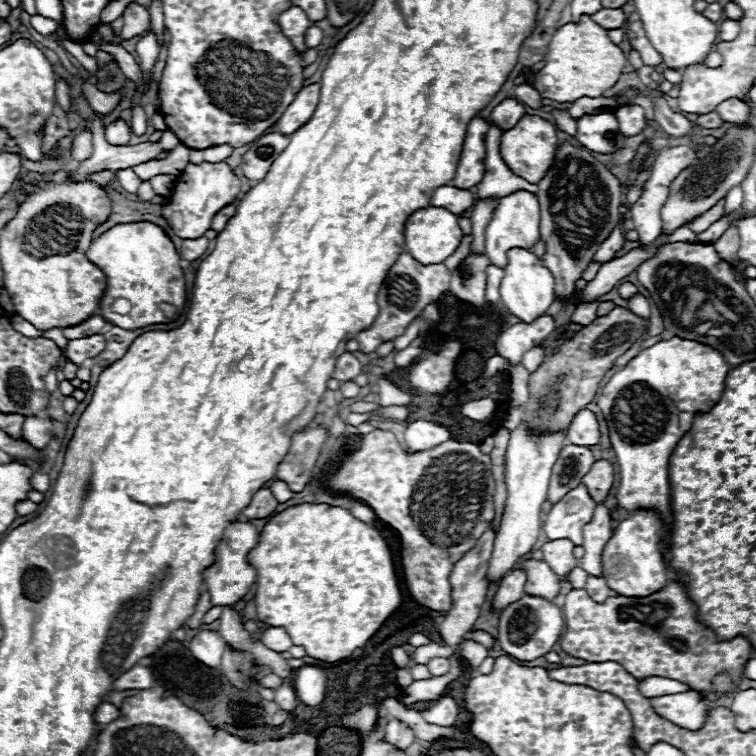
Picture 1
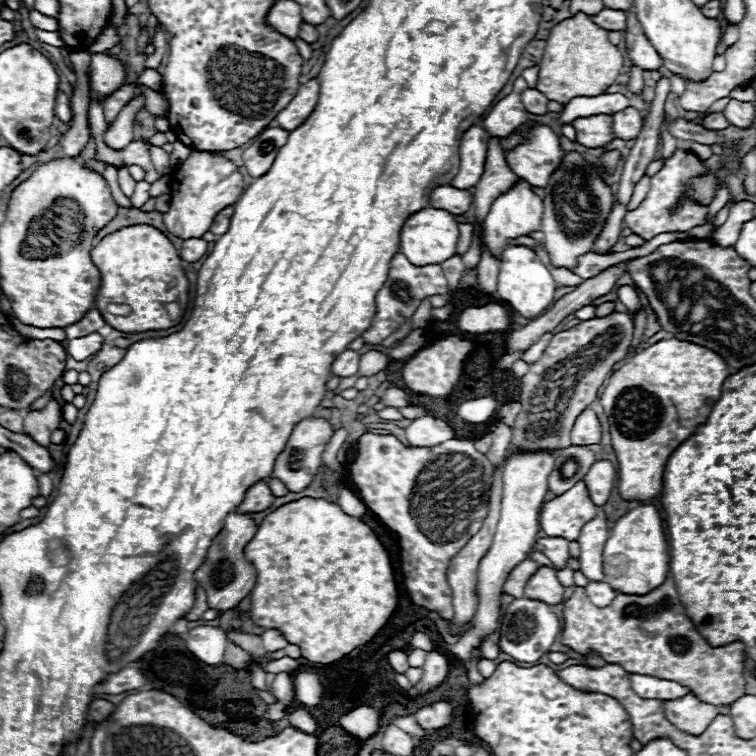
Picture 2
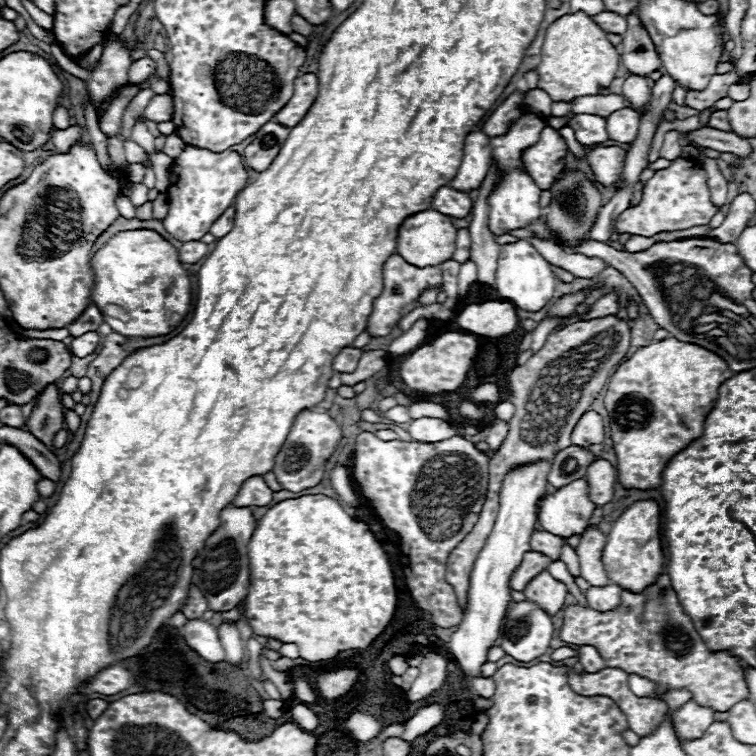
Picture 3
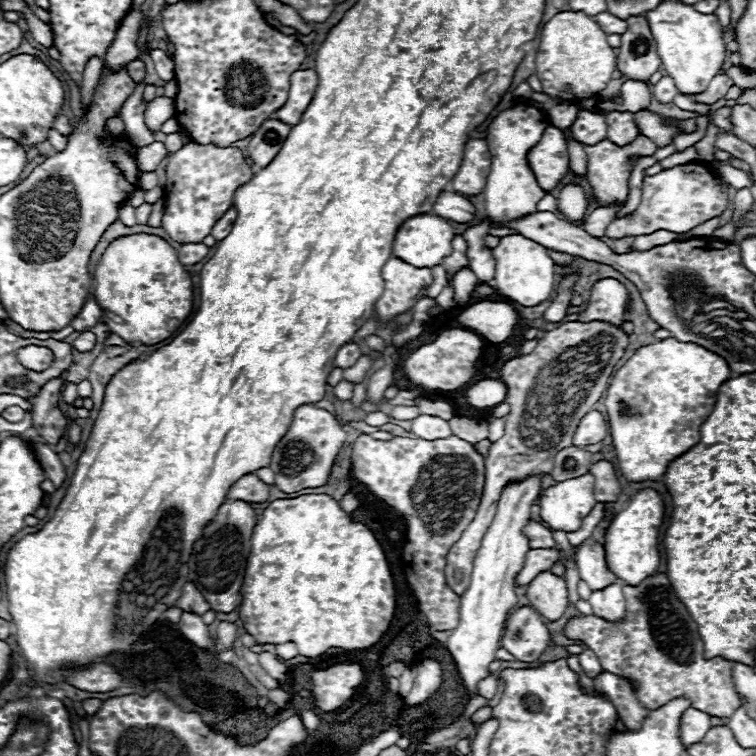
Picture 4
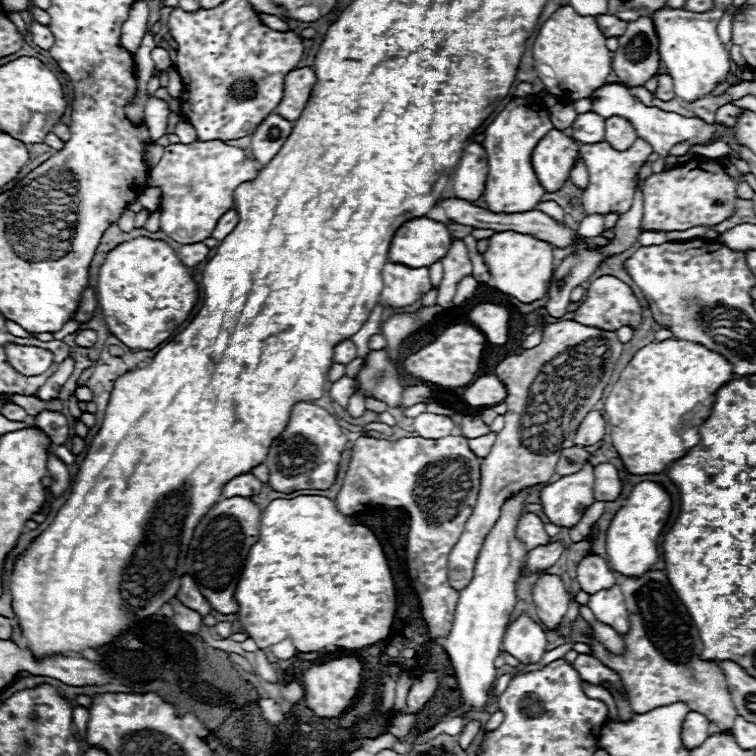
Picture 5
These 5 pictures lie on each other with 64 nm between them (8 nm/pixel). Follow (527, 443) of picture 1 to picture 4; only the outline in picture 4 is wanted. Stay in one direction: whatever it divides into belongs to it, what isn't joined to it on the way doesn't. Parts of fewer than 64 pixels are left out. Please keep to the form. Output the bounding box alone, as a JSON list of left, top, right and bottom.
[446,478,542,694]

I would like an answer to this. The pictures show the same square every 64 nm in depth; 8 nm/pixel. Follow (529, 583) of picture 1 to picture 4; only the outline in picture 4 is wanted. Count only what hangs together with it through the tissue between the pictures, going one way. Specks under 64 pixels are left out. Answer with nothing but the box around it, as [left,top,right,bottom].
[526,572,568,622]

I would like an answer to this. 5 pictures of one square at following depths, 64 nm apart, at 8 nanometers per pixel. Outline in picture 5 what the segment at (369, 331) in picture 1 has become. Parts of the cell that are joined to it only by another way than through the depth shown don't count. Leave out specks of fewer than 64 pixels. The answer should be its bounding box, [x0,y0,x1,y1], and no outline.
[380,262,432,308]

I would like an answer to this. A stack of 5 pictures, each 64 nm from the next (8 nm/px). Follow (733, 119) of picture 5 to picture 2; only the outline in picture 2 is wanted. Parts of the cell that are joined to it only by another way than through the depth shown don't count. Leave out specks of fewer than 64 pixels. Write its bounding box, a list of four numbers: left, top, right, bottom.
[702,112,730,130]

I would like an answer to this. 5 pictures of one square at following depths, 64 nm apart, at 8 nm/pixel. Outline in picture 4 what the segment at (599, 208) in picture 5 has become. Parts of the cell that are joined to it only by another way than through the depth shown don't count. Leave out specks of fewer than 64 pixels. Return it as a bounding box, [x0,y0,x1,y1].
[584,136,656,206]

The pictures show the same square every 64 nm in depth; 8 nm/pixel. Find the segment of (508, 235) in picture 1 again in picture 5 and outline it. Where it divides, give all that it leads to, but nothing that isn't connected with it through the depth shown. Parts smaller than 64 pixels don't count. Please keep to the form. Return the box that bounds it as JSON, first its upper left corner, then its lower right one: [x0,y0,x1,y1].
[482,98,552,212]

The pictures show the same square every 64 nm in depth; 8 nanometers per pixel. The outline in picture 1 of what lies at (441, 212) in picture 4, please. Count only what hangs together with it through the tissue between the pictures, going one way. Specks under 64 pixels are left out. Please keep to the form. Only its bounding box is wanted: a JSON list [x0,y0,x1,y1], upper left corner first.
[432,186,476,214]

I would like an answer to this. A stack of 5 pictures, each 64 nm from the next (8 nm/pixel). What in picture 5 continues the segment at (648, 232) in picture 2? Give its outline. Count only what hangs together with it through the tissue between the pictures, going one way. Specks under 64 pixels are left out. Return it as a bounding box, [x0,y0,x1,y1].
[642,160,738,232]

